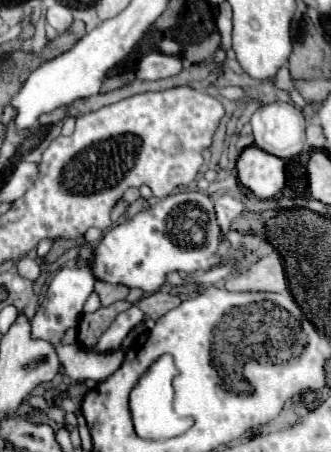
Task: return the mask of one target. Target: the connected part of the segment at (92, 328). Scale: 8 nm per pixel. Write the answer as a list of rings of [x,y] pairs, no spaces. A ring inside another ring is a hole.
[[[117,301],[109,307],[101,307],[97,309],[95,313],[89,313],[89,315],[83,315],[81,323],[79,323],[79,331],[77,331],[77,339],[81,345],[93,349],[95,343],[99,341],[99,335],[103,335],[103,331],[107,331],[107,327],[113,323],[113,319],[129,309],[131,303],[129,301]]]

